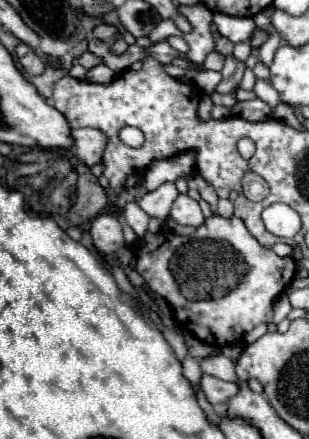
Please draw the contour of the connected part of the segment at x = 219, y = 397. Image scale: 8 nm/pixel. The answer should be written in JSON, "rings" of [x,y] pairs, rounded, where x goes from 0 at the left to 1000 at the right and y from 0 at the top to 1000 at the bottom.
{"rings":[[[657,852],[650,884],[657,884],[670,911],[689,925],[728,920],[741,907],[754,907],[773,893],[773,875],[767,870],[728,870],[728,866],[709,866],[709,861],[676,856],[676,852]]]}

